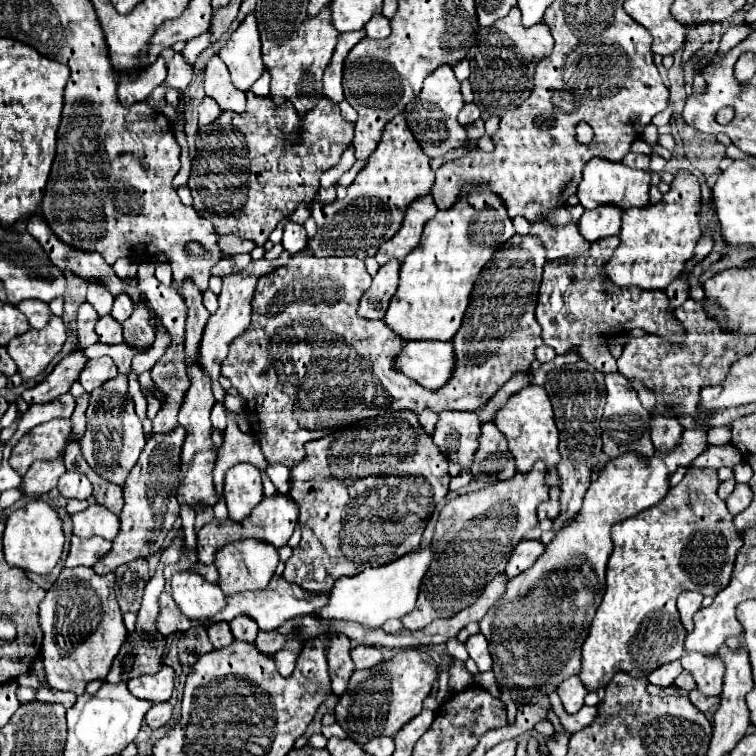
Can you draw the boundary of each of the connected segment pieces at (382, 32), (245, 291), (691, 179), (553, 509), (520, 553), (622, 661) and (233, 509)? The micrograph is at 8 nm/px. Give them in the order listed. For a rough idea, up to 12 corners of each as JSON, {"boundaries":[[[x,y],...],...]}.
{"boundaries":[[[371,17],[365,31],[369,39],[385,39],[391,33],[389,19]],[[251,261],[225,275],[219,309],[199,343],[199,367],[223,401],[221,363],[229,343],[251,323],[251,297],[261,275],[285,265]],[[697,177],[623,211],[605,265],[619,287],[665,289],[701,237]],[[559,487],[551,489],[551,499],[537,509],[539,519],[559,515]],[[541,539],[521,541],[505,573],[515,577],[531,567],[547,545]],[[715,469],[613,527],[589,691],[683,653],[677,595],[729,585]],[[261,469],[225,473],[229,517],[241,521],[263,499]]]}

